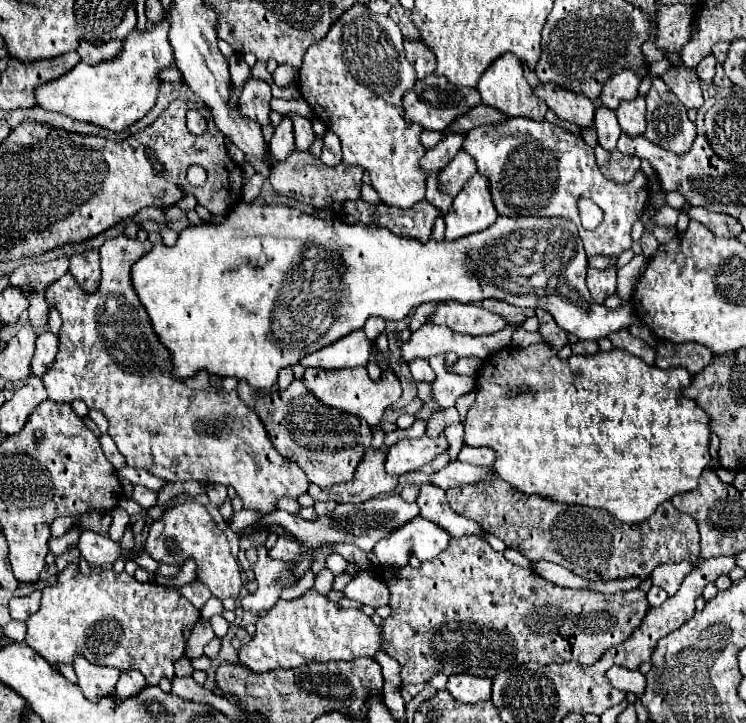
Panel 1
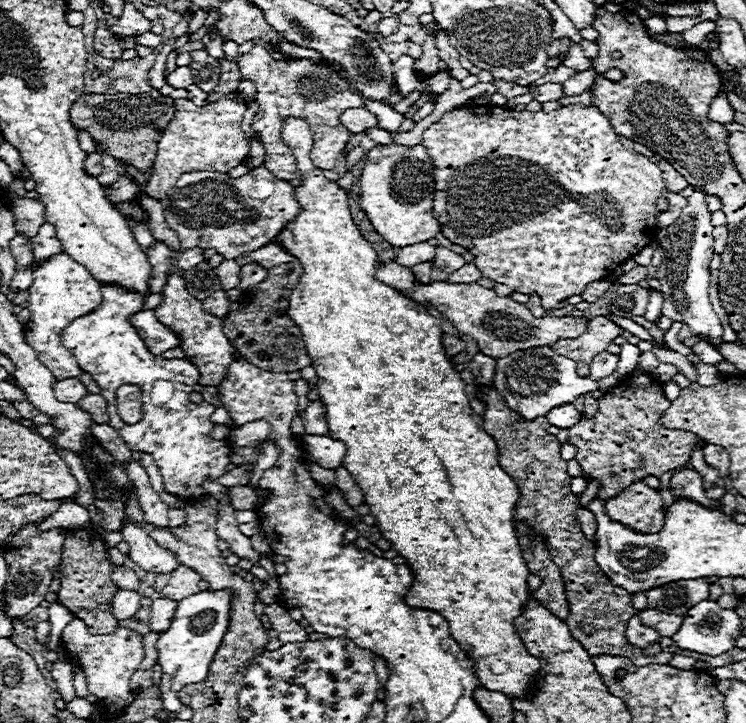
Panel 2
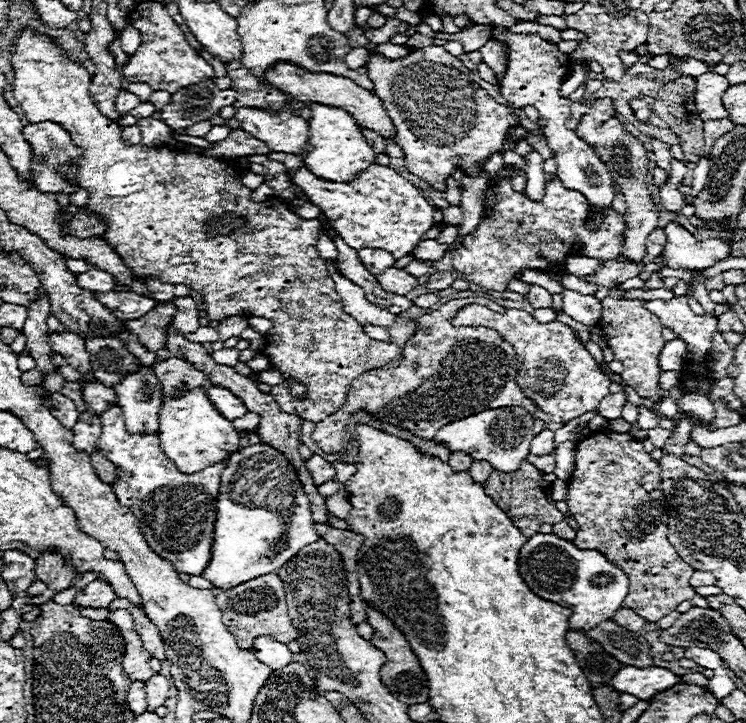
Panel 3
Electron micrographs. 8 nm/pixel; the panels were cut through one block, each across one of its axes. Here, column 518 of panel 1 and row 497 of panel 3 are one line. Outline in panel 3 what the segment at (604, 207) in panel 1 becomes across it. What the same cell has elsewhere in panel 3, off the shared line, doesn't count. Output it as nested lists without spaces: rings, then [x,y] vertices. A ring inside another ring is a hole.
[[[118,406],[100,414],[100,422],[102,422],[102,436],[100,436],[98,448],[102,452],[106,452],[104,456],[116,466],[116,482],[112,484],[112,488],[114,488],[114,494],[118,496],[120,504],[132,510],[132,514],[138,520],[138,528],[142,532],[142,536],[146,538],[148,546],[156,554],[160,554],[162,558],[168,558],[176,572],[200,576],[210,562],[212,536],[214,536],[214,524],[216,524],[216,496],[220,490],[220,478],[226,468],[226,462],[216,462],[196,474],[184,474],[162,452],[158,434],[130,434],[126,430],[124,416]]]

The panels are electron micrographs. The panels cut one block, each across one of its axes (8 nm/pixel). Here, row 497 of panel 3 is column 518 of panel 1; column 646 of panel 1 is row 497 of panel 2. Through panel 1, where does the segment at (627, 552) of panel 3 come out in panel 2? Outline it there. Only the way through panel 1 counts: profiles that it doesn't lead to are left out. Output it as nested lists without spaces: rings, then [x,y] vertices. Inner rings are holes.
[[[632,374],[618,388],[606,392],[598,404],[600,410],[592,420],[580,418],[580,422],[570,428],[568,442],[578,448],[576,460],[584,476],[600,480],[602,488],[598,496],[602,500],[614,498],[632,482],[640,482],[646,476],[660,478],[664,472],[684,466],[694,448],[706,446],[696,434],[662,428],[658,424],[670,400],[664,398],[664,386],[652,374]]]

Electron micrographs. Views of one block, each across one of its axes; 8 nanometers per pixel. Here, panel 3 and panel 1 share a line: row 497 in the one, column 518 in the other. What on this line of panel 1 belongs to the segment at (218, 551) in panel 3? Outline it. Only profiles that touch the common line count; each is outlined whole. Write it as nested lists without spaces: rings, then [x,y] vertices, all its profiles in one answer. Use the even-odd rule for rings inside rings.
[[[240,202],[236,204],[236,208],[228,214],[228,218],[220,224],[212,224],[212,222],[204,222],[204,224],[190,224],[186,230],[180,232],[178,242],[168,248],[164,244],[154,244],[154,248],[138,260],[136,266],[132,266],[132,284],[140,296],[140,302],[144,302],[148,316],[152,320],[152,326],[158,334],[158,338],[172,350],[174,354],[174,376],[180,380],[186,380],[190,376],[194,376],[200,368],[206,368],[210,374],[216,376],[234,376],[238,380],[246,380],[248,384],[252,384],[252,388],[270,388],[276,384],[276,376],[278,370],[284,366],[292,366],[296,362],[300,362],[304,356],[340,340],[342,336],[358,330],[364,326],[364,322],[370,316],[378,316],[384,320],[402,320],[410,314],[412,308],[420,306],[422,302],[448,302],[448,300],[456,300],[456,302],[482,302],[486,298],[496,298],[496,300],[504,300],[508,304],[520,306],[520,308],[544,308],[546,312],[550,312],[558,326],[564,328],[566,332],[576,334],[580,340],[598,340],[604,336],[610,336],[614,332],[620,330],[628,330],[634,320],[636,320],[636,312],[632,306],[620,306],[614,310],[608,310],[606,306],[594,304],[590,298],[590,292],[586,288],[584,276],[586,276],[586,254],[584,248],[580,244],[578,238],[578,230],[570,220],[556,220],[556,218],[532,218],[532,220],[516,220],[516,218],[506,218],[506,216],[498,216],[498,220],[476,234],[464,236],[464,238],[456,238],[456,240],[434,240],[430,238],[428,242],[420,242],[416,238],[396,238],[396,234],[384,230],[384,228],[376,228],[376,226],[360,226],[360,224],[346,224],[336,216],[312,216],[306,214],[298,208],[290,208],[290,206],[262,206],[262,204],[246,204]]]

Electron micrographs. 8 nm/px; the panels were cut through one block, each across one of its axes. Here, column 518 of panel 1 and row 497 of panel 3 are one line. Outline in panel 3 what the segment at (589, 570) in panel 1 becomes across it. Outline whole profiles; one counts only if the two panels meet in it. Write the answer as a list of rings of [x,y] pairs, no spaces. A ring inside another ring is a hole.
[[[522,462],[520,470],[512,474],[504,474],[494,470],[486,480],[486,494],[512,518],[514,526],[520,528],[520,532],[530,538],[538,532],[542,524],[558,524],[564,520],[564,514],[556,508],[556,502],[550,496],[550,484],[542,478],[542,472],[536,470],[530,462]]]

